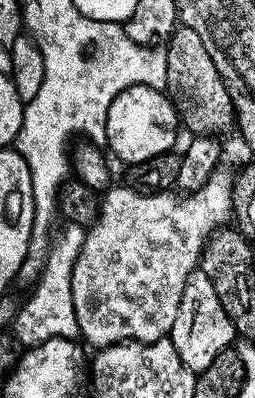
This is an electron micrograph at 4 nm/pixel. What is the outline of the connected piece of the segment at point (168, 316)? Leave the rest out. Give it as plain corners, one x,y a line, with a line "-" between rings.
217,169
208,181
204,183
196,192
179,195
174,191
165,193
140,193
136,189
131,189
125,184
119,183
107,188
101,194
101,205
98,217
94,223
86,230
84,247
80,247
80,259
76,259
76,267
72,267
72,307
76,311
76,323
81,340
87,346
105,347
107,345
119,345
122,341
160,341
169,334
172,323
176,323
176,311
180,311
180,299
184,295
184,287
188,279
199,268
202,251
210,237
223,228
233,218
234,190
232,191
232,177
224,171

